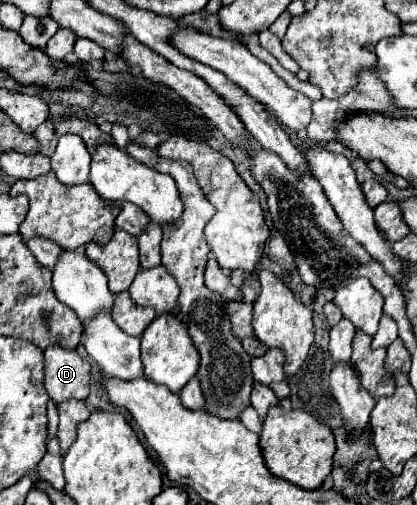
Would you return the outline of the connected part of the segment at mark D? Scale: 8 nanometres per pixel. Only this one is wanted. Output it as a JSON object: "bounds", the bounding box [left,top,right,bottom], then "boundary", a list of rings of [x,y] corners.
{"bounds":[45,345,89,403],"boundary":[[[51,345],[45,355],[45,389],[57,403],[69,399],[87,399],[89,395],[89,363],[77,351]]]}

